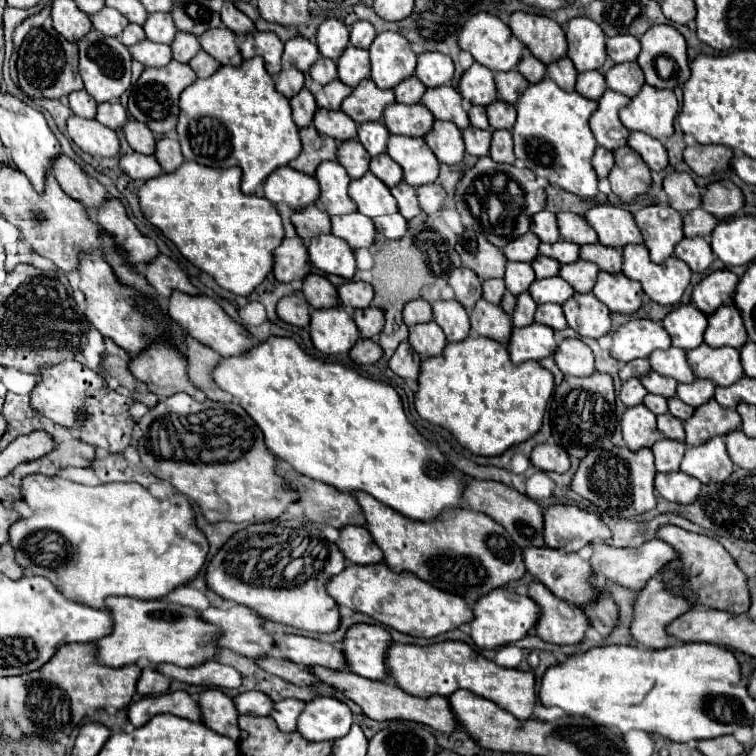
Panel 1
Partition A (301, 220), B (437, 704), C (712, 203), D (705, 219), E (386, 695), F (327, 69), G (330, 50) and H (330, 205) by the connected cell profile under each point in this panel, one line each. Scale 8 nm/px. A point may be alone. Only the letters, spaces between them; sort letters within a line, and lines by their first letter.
A
B E
C
D
F
G
H

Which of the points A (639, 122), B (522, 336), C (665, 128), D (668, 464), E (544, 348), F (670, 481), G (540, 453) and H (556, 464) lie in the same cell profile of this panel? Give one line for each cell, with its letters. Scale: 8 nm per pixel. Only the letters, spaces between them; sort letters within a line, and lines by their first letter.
A C
B E
D
F
G H

